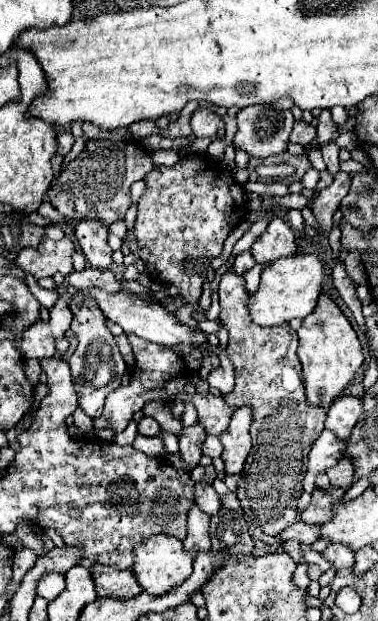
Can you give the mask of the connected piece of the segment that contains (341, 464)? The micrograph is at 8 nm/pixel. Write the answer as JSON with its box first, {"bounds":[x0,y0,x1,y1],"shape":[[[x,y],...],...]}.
{"bounds":[326,457,354,491],"shape":[[[342,457],[342,459],[338,461],[338,465],[334,465],[332,469],[326,471],[326,475],[330,477],[330,483],[332,483],[334,487],[346,491],[346,489],[352,485],[352,481],[354,481],[354,467],[348,465],[348,459]]]}

